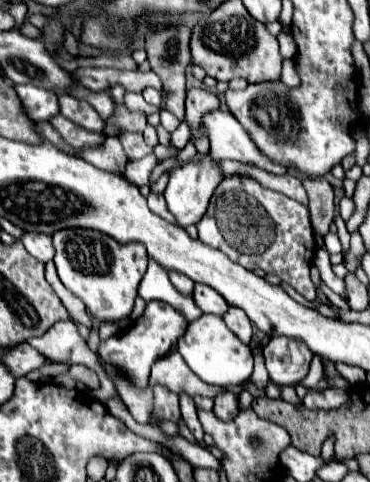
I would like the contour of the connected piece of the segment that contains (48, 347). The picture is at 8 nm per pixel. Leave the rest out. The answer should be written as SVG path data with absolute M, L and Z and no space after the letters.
M71 318L63 320L63 322L57 322L43 336L31 338L29 344L53 362L57 362L57 360L65 362L65 364L79 362L79 364L85 364L91 370L95 370L99 374L99 380L101 380L101 388L95 392L95 398L99 402L107 402L111 396L117 396L117 392L111 386L105 370L99 364L97 354L93 354L89 350L87 342L81 338L81 334L77 330L77 324Z

